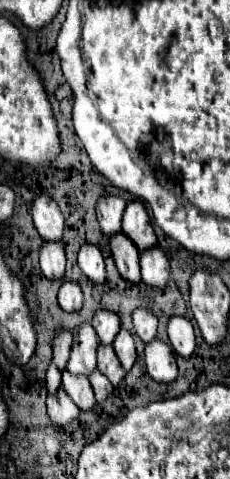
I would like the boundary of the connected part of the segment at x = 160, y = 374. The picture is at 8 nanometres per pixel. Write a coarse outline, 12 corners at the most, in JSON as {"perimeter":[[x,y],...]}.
{"perimeter":[[146,344],[146,370],[152,380],[172,384],[178,376],[168,344]]}

